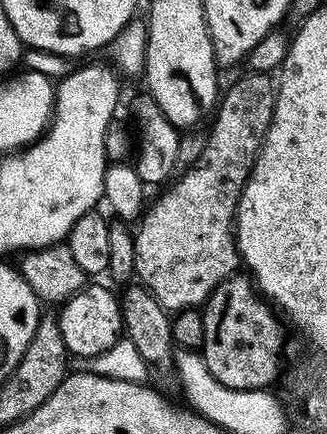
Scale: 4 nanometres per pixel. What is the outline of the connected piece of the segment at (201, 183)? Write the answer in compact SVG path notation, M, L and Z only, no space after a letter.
M262 71L244 73L231 88L222 92L218 100L218 110L214 112L215 124L206 132L204 151L200 159L189 170L180 174L176 183L146 210L142 216L135 239L135 275L141 286L162 305L168 313L187 311L190 307L202 308L207 298L225 280L236 274L235 266L240 266L239 244L235 242L235 214L239 208L239 198L251 170L255 168L255 158L263 148L263 139L271 128L271 118L275 112L277 83L270 74Z

